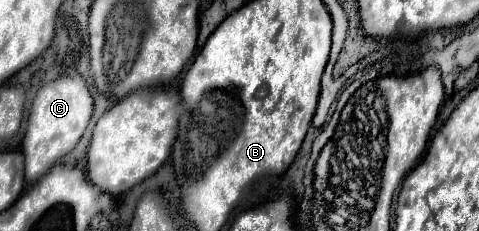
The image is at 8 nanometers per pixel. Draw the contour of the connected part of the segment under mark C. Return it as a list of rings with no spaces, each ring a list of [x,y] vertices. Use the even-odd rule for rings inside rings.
[[[80,75],[72,77],[62,77],[46,87],[42,87],[30,107],[28,115],[28,127],[26,127],[26,137],[22,141],[22,151],[24,151],[24,173],[26,181],[32,183],[46,175],[46,171],[64,155],[68,155],[74,145],[80,141],[84,135],[88,121],[92,117],[92,95],[86,87],[86,81]]]

